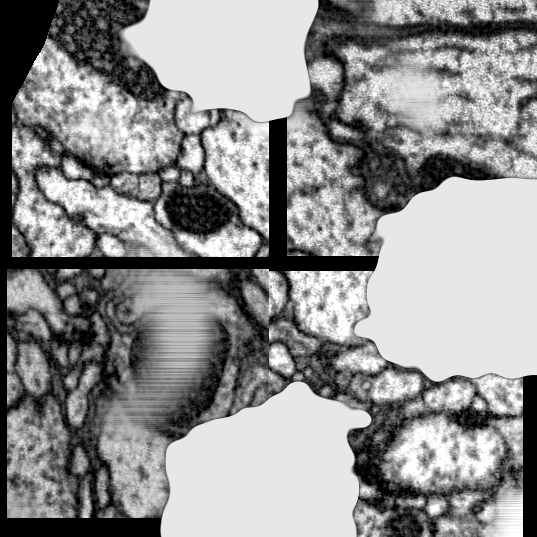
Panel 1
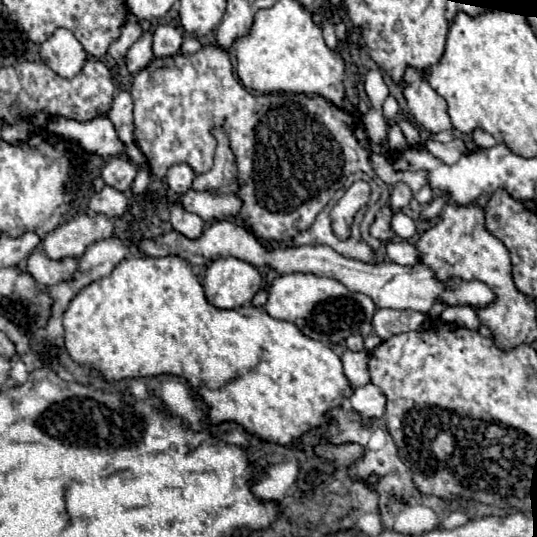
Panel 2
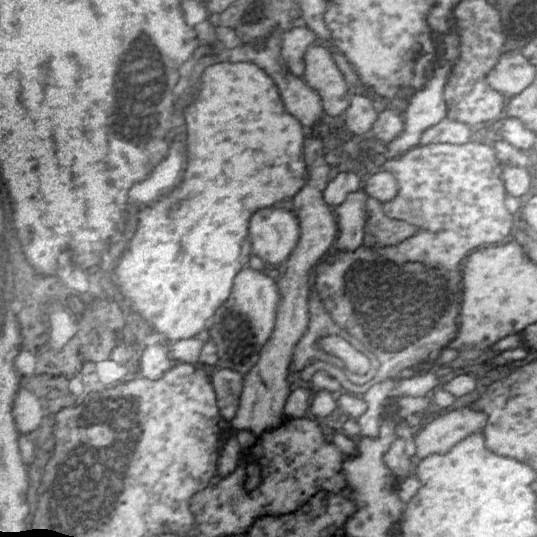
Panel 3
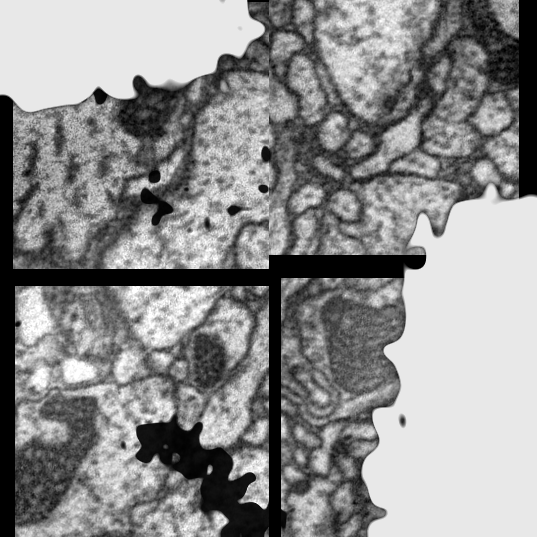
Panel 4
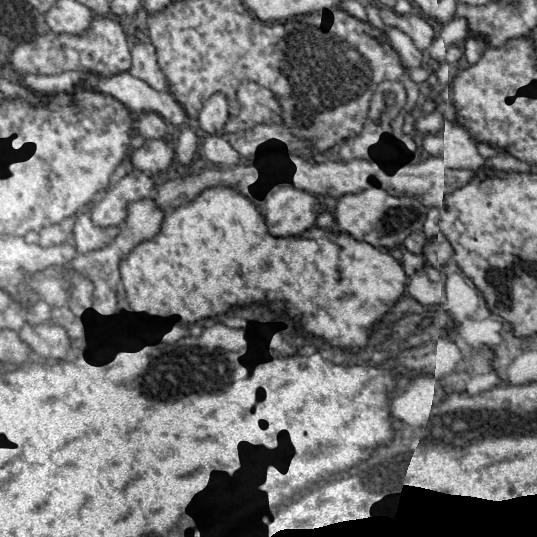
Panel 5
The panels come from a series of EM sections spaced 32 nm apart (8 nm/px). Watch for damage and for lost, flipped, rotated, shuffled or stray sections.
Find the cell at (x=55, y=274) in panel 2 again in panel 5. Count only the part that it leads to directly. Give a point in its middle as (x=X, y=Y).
(x=88, y=236)

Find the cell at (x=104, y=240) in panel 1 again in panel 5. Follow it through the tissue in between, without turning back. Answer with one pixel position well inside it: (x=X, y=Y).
(x=437, y=146)

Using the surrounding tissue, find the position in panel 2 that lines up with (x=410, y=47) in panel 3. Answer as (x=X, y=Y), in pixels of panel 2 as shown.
(x=40, y=154)

